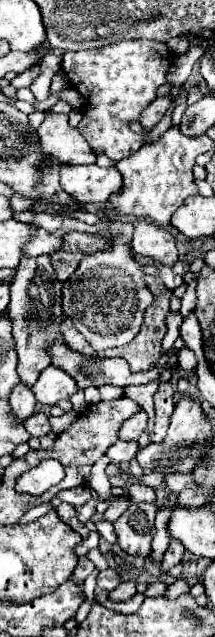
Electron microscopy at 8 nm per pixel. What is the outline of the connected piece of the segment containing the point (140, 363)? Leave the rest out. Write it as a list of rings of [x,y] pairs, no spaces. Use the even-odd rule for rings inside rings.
[[[144,276],[148,290],[154,296],[154,302],[146,308],[142,330],[136,338],[120,348],[110,348],[100,352],[102,356],[122,356],[132,372],[150,370],[156,360],[162,356],[162,338],[166,336],[166,312],[170,310],[170,290],[156,276]]]

